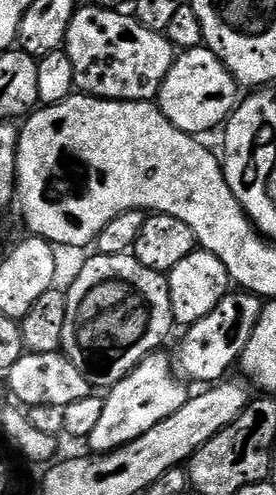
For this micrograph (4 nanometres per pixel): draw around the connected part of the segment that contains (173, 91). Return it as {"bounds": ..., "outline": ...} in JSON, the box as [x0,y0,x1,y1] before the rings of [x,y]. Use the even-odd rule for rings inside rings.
{"bounds":[158,44,238,136],"outline":[[[201,44],[193,50],[185,50],[170,68],[158,95],[158,105],[166,120],[182,132],[204,136],[207,130],[223,127],[238,105],[236,98],[237,75],[224,62]]]}

